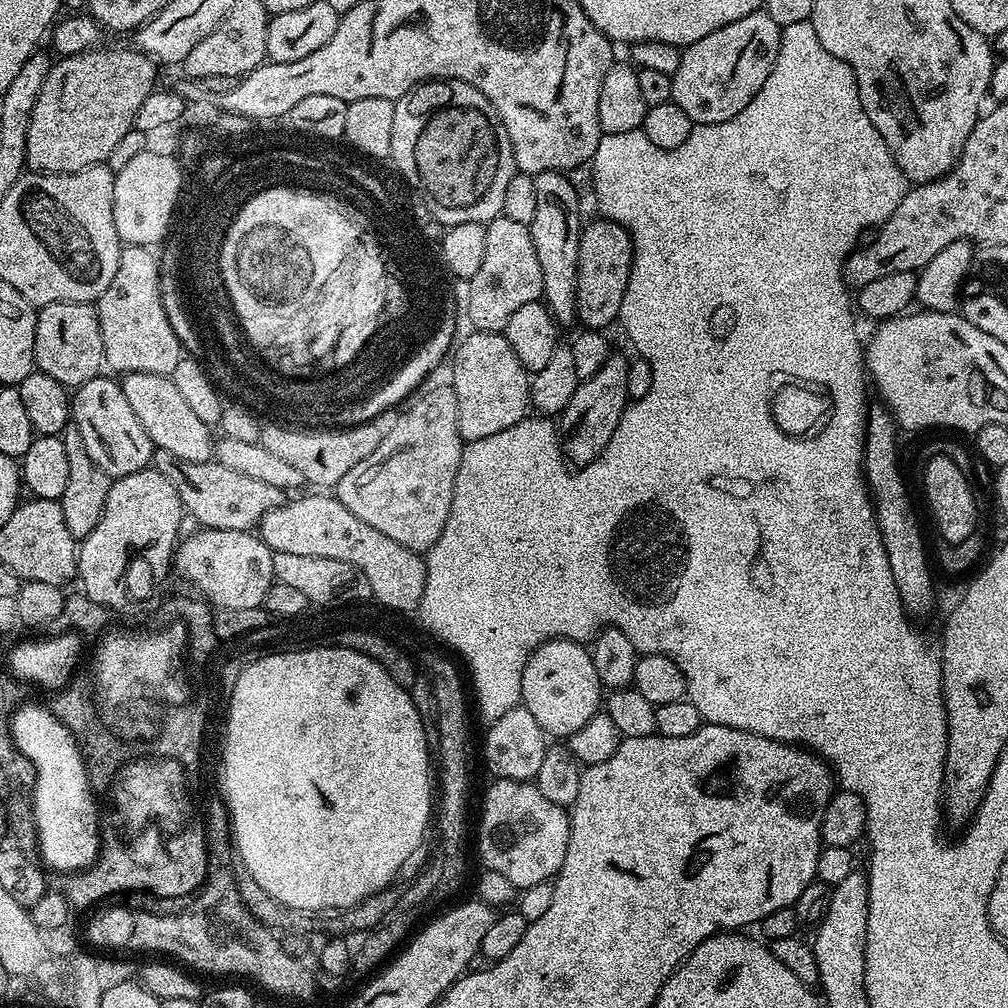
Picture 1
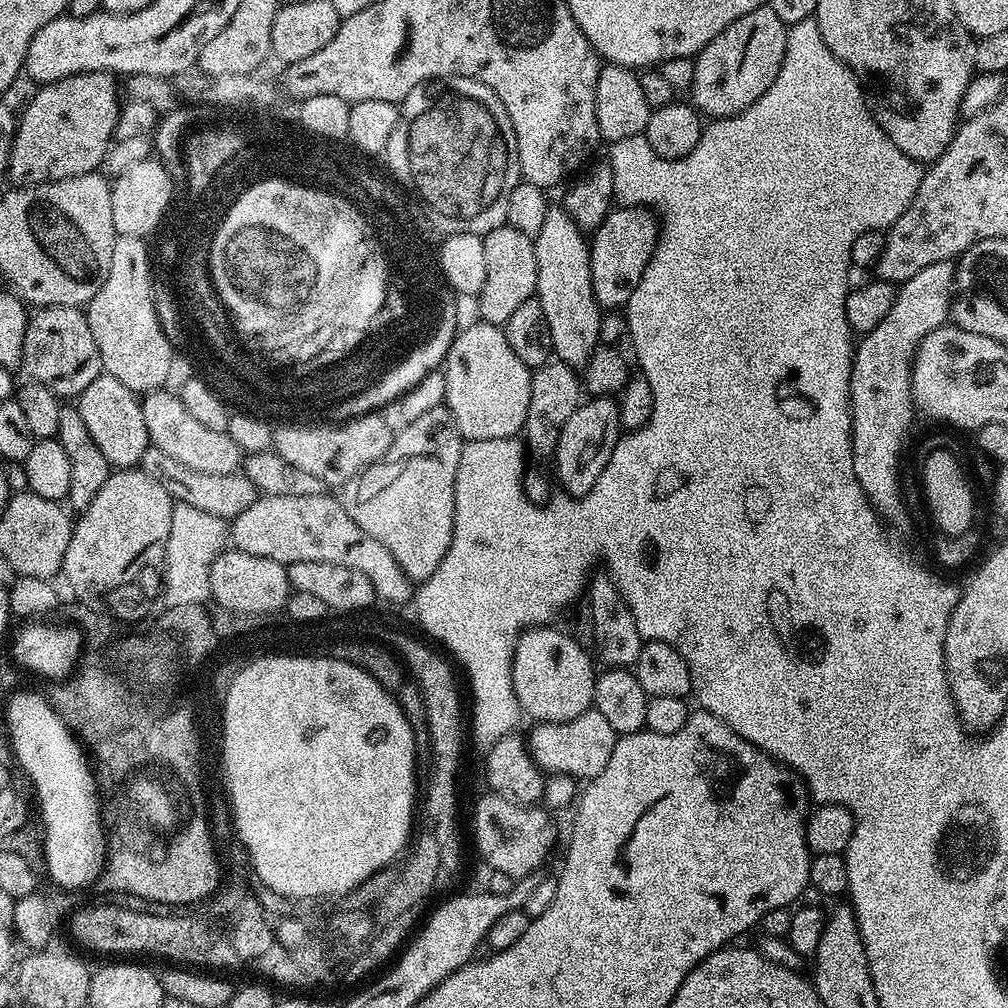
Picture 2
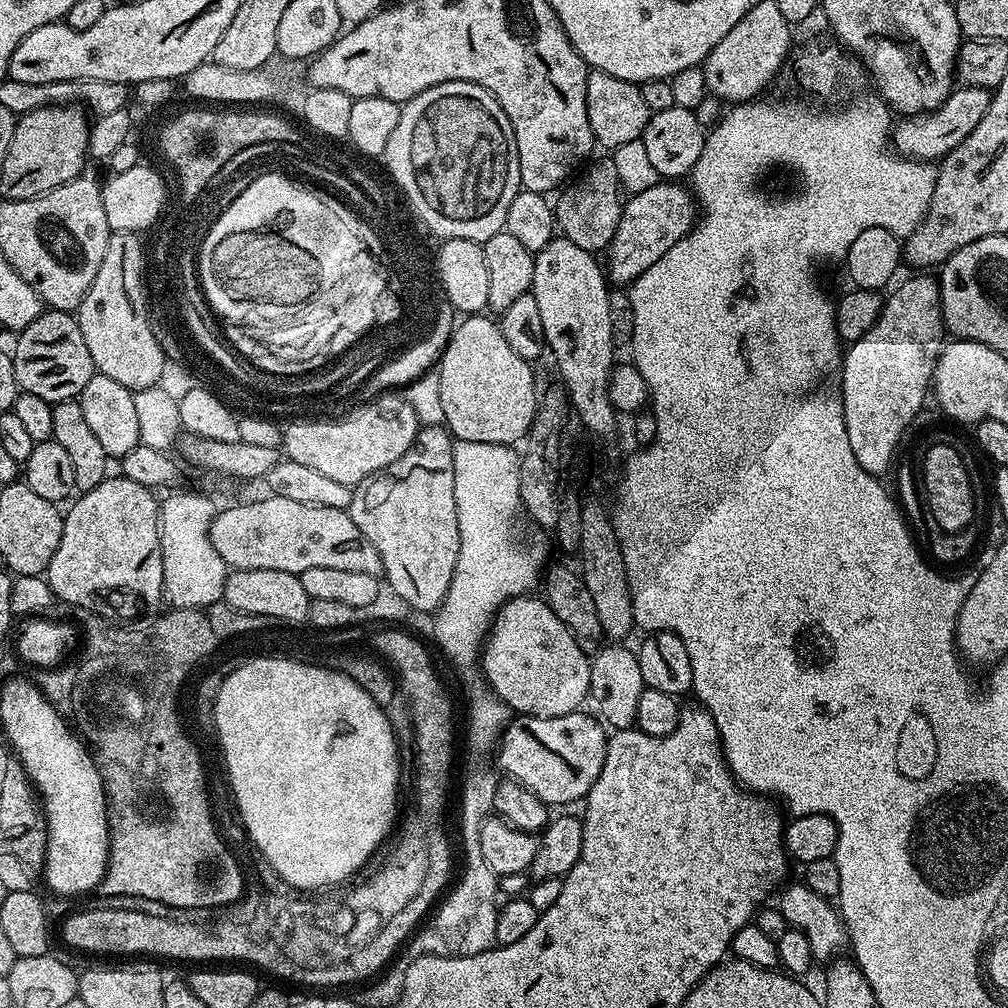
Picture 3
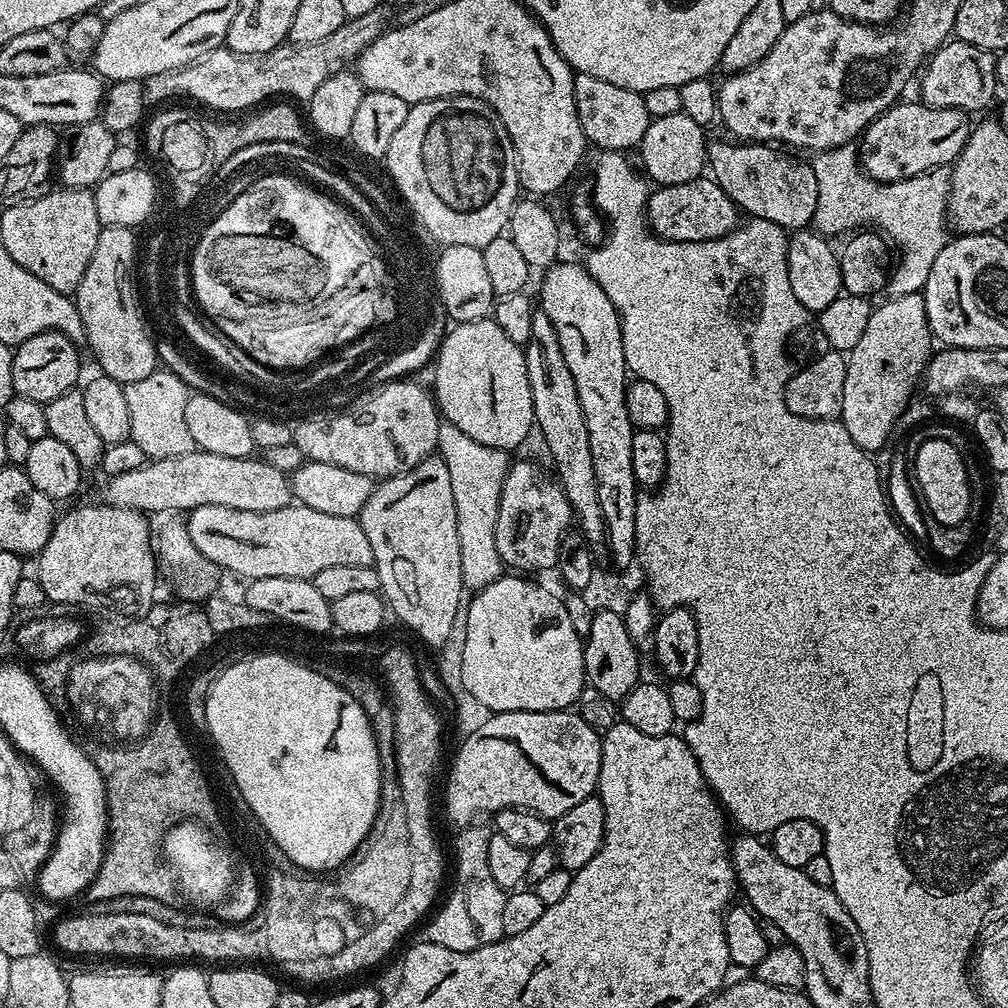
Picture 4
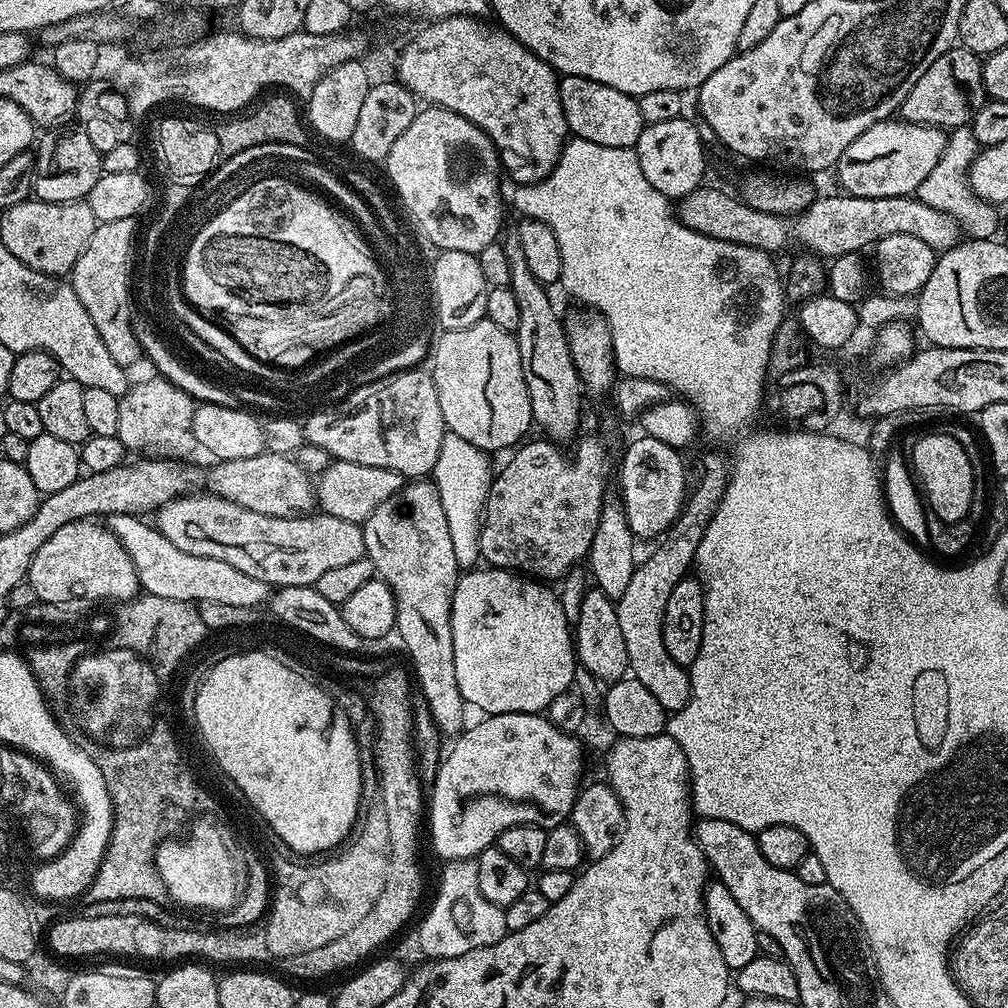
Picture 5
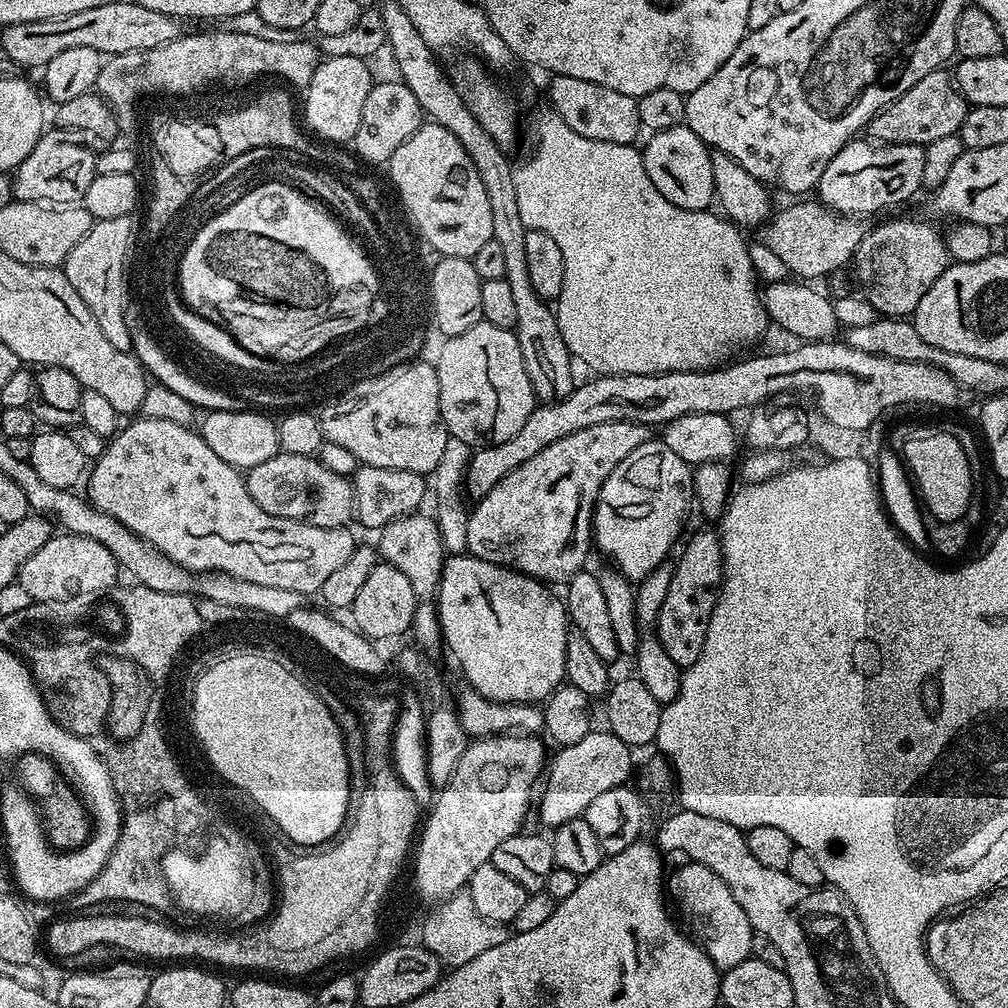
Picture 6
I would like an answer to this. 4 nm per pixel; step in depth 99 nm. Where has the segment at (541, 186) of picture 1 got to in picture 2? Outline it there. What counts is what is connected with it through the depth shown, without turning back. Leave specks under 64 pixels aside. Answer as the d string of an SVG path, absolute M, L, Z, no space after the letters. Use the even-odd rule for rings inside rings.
M563 206L548 207L542 230L538 230L534 238L534 254L538 262L535 299L542 302L542 314L546 314L552 356L577 370L583 369L584 363L602 340L602 309L592 289L589 247L585 233Z

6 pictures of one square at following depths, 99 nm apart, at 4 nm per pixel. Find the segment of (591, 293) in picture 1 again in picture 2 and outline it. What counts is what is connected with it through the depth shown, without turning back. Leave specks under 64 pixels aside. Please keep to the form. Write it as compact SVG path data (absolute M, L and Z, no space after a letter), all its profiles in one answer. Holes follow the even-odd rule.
M616 206L609 211L605 219L590 236L590 278L594 298L601 309L623 309L628 303L634 286L642 282L642 274L656 249L660 238L658 217L651 208L635 206ZM620 207L620 208L617 208Z

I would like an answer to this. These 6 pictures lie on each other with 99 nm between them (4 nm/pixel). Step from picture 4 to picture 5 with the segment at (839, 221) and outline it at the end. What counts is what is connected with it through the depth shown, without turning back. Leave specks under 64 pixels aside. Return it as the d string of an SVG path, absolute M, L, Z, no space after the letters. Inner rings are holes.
M970 126L951 129L944 156L938 166L934 166L930 174L926 174L926 182L922 182L918 198L926 202L926 206L934 206L934 210L942 210L954 217L971 239L990 240L997 235L996 231L1000 228L1000 216L996 213L999 211L986 201L979 200L968 185L968 171L976 161L979 151L980 143L974 138L974 130Z

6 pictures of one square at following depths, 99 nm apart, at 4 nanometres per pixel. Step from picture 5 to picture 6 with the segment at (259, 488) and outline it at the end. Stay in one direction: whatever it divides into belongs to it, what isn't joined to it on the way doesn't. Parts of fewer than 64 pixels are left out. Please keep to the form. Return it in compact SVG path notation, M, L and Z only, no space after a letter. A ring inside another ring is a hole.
M279 451L274 458L266 458L266 462L247 469L246 479L250 498L254 498L266 514L323 528L343 528L353 523L356 503L351 479L326 470L316 456Z

